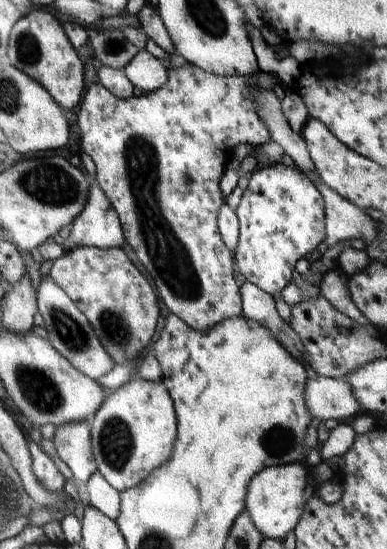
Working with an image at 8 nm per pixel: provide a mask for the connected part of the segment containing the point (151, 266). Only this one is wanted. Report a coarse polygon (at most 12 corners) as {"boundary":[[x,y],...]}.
{"boundary":[[258,73],[87,87],[83,153],[163,305],[242,314],[217,227]]}

